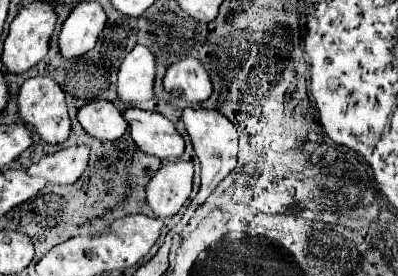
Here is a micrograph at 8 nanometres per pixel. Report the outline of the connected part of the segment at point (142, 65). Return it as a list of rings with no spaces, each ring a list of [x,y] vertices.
[[[136,45],[120,65],[118,71],[118,97],[126,103],[144,103],[152,99],[154,85],[154,69],[156,61],[150,49],[144,45]]]

